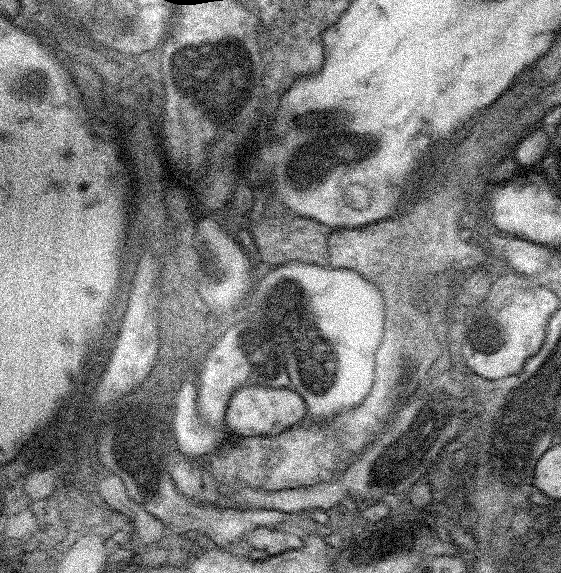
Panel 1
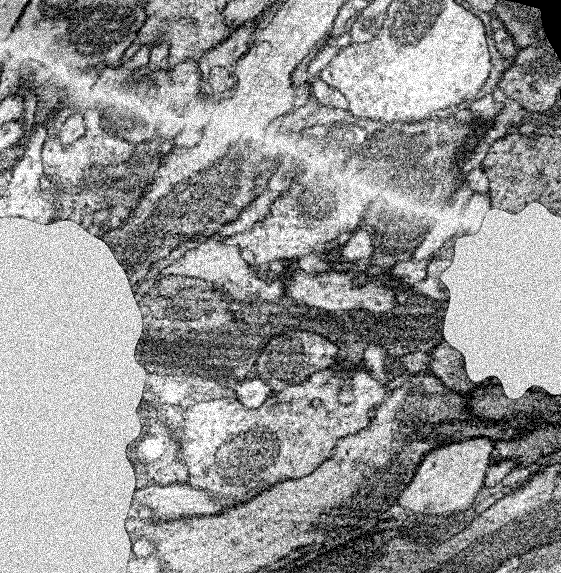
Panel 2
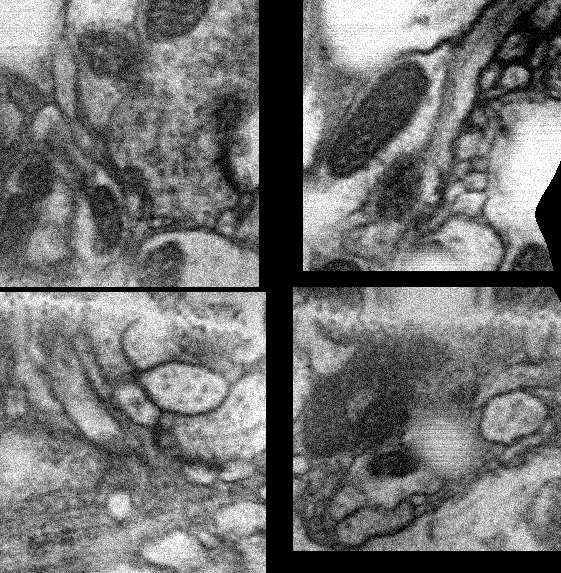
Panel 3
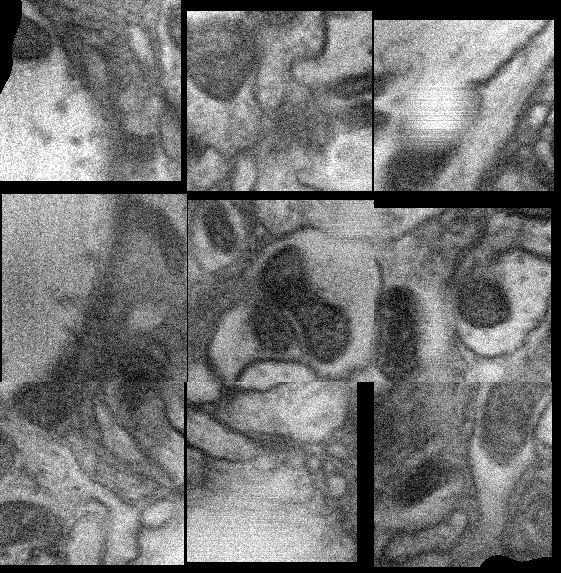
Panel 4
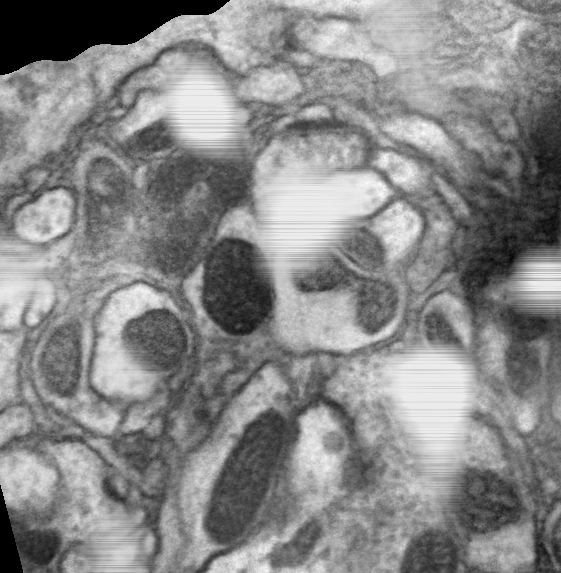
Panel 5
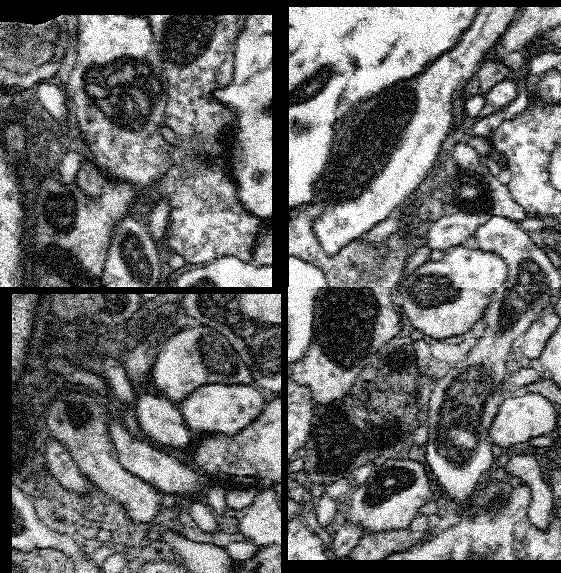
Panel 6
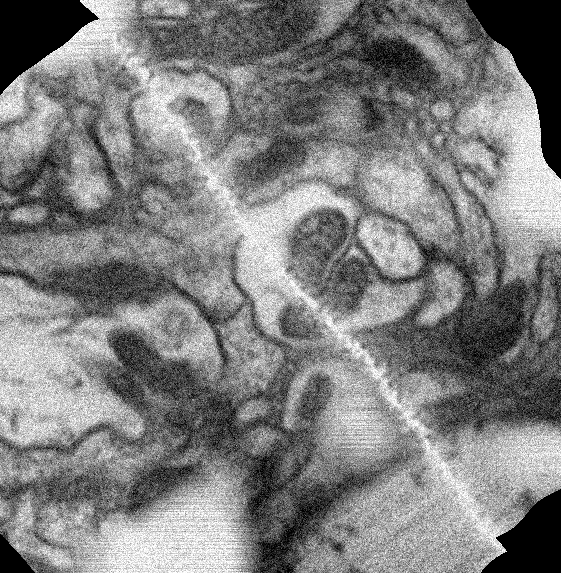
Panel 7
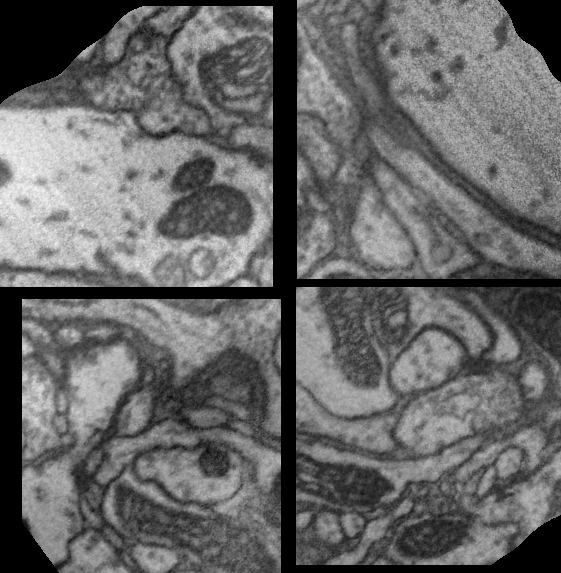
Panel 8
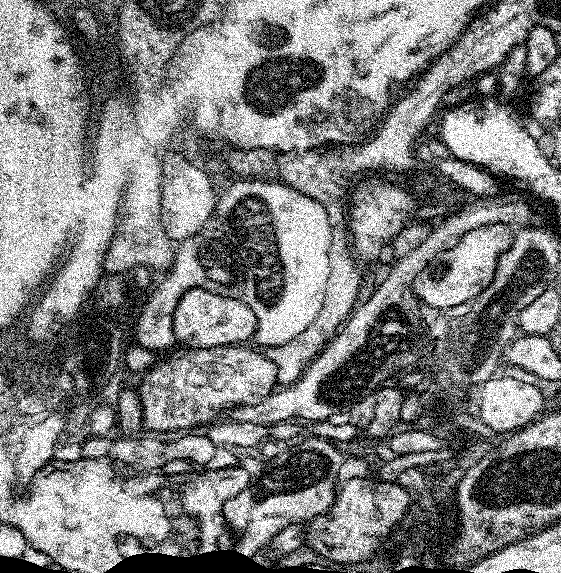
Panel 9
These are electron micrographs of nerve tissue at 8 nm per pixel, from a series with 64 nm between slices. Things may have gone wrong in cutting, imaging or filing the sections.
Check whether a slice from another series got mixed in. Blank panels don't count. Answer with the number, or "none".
2

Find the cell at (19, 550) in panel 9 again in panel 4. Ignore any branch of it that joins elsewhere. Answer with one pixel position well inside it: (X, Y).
(82, 552)

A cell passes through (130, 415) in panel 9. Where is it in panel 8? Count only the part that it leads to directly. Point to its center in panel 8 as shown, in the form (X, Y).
(533, 379)

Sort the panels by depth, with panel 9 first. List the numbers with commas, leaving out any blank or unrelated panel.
9, 8, 1, 7, 4, 6, 5, 3

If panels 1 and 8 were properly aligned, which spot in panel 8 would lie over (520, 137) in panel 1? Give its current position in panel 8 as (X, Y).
(65, 320)

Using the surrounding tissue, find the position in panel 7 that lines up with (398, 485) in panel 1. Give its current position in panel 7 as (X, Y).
(366, 97)

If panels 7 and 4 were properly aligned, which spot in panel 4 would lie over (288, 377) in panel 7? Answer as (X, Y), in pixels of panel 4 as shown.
(251, 223)

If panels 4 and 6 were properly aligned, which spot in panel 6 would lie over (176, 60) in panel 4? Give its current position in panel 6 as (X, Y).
(91, 114)

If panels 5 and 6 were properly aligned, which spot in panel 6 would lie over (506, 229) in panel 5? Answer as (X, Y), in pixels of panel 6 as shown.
(74, 350)

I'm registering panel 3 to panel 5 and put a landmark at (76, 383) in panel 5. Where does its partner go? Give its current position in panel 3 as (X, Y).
(518, 254)

